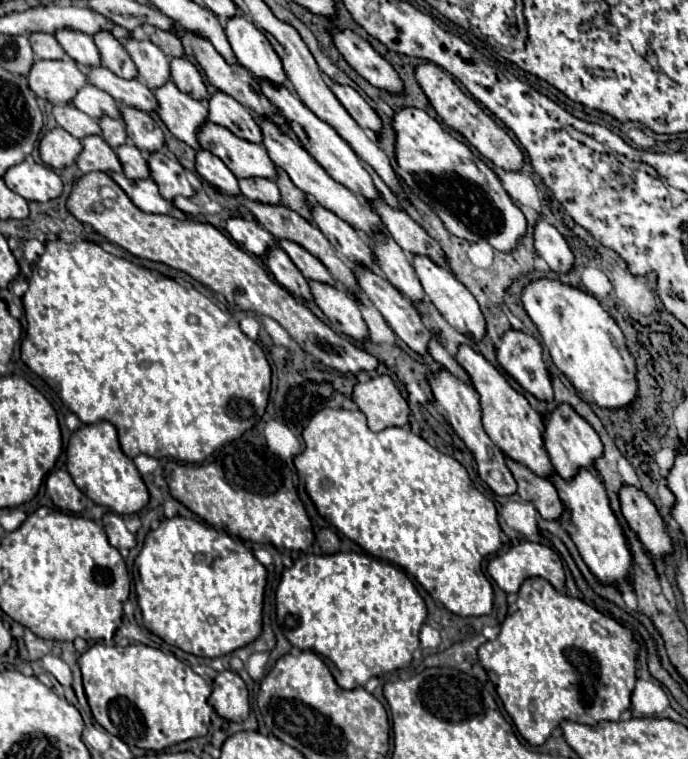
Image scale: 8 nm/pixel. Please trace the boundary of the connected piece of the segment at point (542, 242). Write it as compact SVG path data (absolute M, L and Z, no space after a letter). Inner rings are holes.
M544 218L538 220L536 230L534 230L534 246L540 258L546 260L552 272L558 274L568 274L574 266L574 254L562 234L548 224Z

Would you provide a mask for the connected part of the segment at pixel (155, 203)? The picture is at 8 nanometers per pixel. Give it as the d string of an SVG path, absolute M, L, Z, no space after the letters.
M110 172L110 176L116 180L116 184L128 194L128 198L142 210L150 214L172 214L174 206L164 200L158 192L158 186L152 178L148 180L128 180L124 174Z

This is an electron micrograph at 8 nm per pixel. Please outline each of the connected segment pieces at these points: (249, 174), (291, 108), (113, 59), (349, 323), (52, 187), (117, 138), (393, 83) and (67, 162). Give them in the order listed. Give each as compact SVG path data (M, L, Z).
M206 122L200 128L198 136L200 146L216 154L236 178L278 178L276 164L270 160L264 146L248 144L246 140L232 136L232 132L212 122Z
M260 84L264 88L264 94L276 104L276 108L280 108L280 112L284 112L284 116L288 116L288 122L292 124L292 132L296 132L296 138L300 140L300 144L308 150L308 154L340 184L344 184L348 190L352 190L354 194L364 196L368 202L378 200L382 194L376 188L372 176L368 174L368 170L362 166L362 162L358 160L358 156L352 152L352 148L338 136L338 132L330 126L324 124L310 108L306 108L302 104L302 100L298 98L296 92L284 92L284 88L280 88L280 92L272 92L272 88L268 88L268 84Z
M100 32L100 36L94 36L94 42L102 56L102 66L114 72L116 76L124 80L132 80L138 76L138 70L130 58L130 54L124 50L124 46L114 38L108 36L108 32Z
M310 282L310 288L314 294L314 302L318 304L318 308L326 314L326 318L338 332L342 332L358 342L368 340L368 336L370 336L368 326L362 318L362 312L360 312L360 306L356 300L348 298L346 292L332 288L328 284Z
M24 160L12 166L4 174L4 180L12 192L24 196L28 202L48 202L62 194L62 180L58 174L32 160Z
M108 116L100 118L100 128L102 128L102 136L108 144L112 144L112 148L118 148L122 144L126 144L128 136L126 136L126 126L120 120L112 120Z
M344 30L334 36L334 42L344 60L372 86L396 96L404 94L404 82L396 70L366 40L350 30Z
M54 128L46 132L46 136L40 140L40 158L52 168L72 166L80 152L80 140L68 134L64 128Z

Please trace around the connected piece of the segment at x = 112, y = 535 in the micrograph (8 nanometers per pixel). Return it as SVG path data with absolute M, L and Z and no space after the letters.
M114 512L104 514L102 524L104 524L104 530L106 530L106 534L108 534L108 540L110 540L110 544L112 544L114 548L120 550L120 548L134 548L134 546L136 546L134 534L128 532L124 520L122 520L118 514L114 514Z

